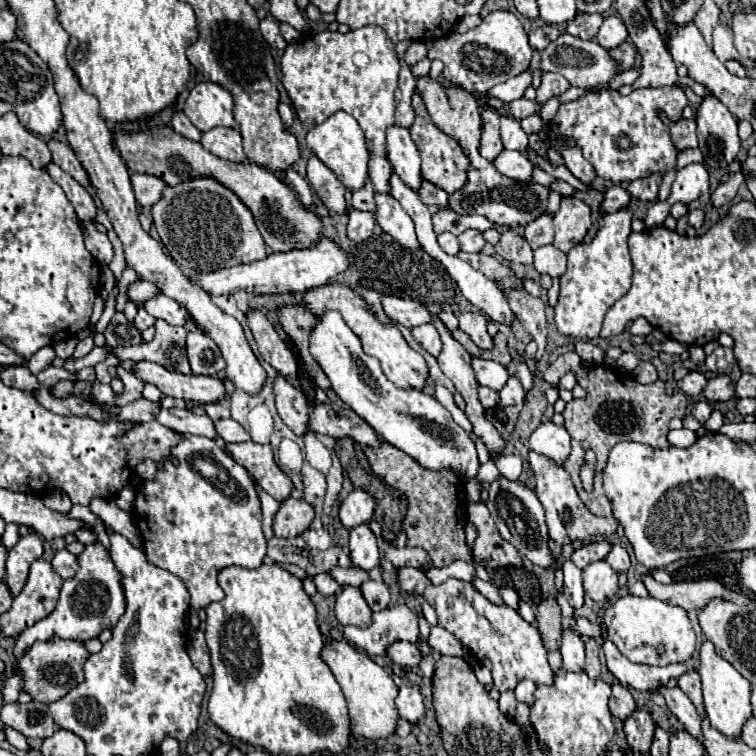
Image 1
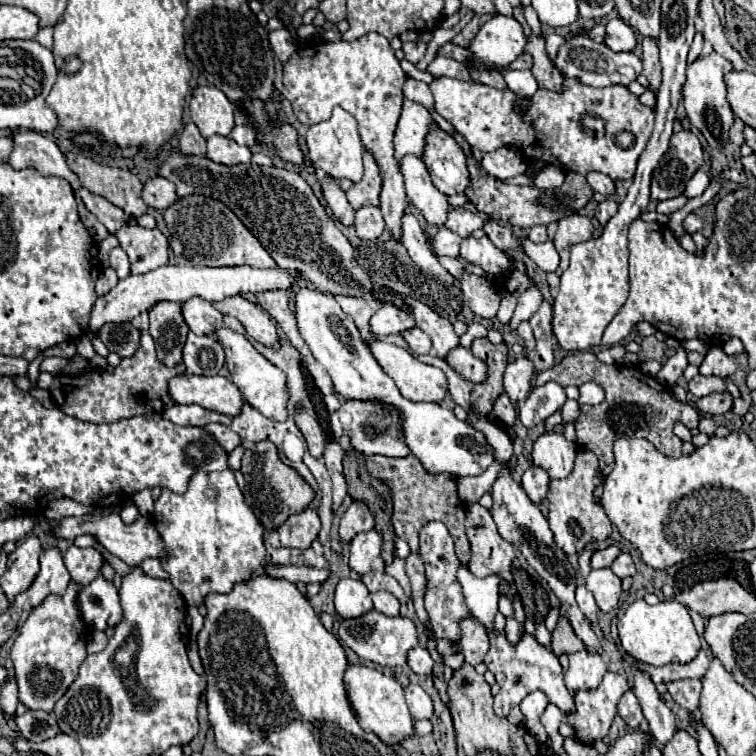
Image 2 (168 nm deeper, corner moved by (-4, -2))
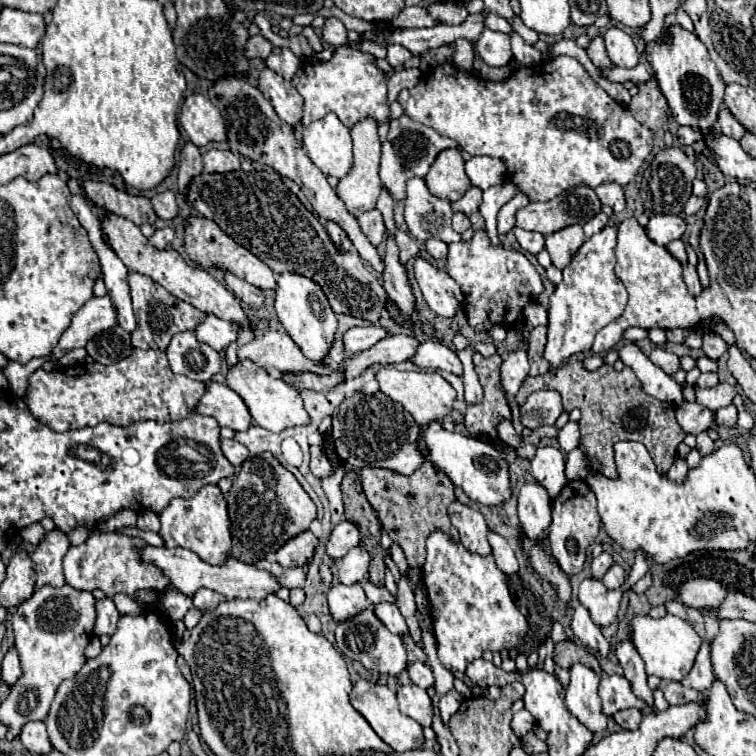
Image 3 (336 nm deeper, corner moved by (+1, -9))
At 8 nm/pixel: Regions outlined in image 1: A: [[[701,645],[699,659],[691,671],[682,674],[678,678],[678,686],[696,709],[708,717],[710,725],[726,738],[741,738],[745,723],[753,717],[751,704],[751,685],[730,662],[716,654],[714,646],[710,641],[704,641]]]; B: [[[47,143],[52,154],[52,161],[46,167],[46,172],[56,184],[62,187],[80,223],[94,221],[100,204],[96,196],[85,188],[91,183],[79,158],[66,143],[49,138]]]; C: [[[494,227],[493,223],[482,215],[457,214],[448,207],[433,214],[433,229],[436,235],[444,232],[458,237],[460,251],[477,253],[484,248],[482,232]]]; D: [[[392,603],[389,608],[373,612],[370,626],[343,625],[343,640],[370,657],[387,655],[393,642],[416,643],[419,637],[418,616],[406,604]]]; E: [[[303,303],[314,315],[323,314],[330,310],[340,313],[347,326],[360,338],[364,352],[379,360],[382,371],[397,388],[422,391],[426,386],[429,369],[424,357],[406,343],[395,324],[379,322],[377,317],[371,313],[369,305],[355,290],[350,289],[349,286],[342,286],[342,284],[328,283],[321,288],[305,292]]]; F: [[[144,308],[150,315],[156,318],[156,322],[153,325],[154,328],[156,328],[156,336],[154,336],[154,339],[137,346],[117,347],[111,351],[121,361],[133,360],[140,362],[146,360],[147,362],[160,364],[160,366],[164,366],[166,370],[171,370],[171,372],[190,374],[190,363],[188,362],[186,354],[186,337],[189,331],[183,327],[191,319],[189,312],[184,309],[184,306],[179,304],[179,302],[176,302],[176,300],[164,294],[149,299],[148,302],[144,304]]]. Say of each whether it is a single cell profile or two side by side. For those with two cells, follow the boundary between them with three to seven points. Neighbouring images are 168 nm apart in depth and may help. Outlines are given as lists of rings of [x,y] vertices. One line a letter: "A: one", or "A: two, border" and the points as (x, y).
A: two, border (695, 667), (700, 678), (703, 712)
B: two, border (51, 162), (53, 161), (59, 165), (84, 187)
C: two, border (481, 233), (477, 229), (469, 228), (456, 236)
D: one
E: one
F: two, border (156, 319), (164, 319), (173, 325), (180, 325), (182, 327)

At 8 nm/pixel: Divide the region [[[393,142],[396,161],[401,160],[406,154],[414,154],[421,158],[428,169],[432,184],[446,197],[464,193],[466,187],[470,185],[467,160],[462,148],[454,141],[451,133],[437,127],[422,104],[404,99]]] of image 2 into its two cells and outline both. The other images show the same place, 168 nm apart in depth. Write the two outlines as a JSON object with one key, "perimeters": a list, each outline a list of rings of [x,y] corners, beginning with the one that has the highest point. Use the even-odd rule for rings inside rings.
{"perimeters":[[[[404,99],[393,141],[396,161],[406,154],[421,158],[426,145],[426,135],[432,127],[437,125],[428,110],[422,104]]],[[[432,127],[426,135],[421,160],[428,169],[432,184],[447,196],[464,193],[470,185],[467,160],[451,133]]]]}

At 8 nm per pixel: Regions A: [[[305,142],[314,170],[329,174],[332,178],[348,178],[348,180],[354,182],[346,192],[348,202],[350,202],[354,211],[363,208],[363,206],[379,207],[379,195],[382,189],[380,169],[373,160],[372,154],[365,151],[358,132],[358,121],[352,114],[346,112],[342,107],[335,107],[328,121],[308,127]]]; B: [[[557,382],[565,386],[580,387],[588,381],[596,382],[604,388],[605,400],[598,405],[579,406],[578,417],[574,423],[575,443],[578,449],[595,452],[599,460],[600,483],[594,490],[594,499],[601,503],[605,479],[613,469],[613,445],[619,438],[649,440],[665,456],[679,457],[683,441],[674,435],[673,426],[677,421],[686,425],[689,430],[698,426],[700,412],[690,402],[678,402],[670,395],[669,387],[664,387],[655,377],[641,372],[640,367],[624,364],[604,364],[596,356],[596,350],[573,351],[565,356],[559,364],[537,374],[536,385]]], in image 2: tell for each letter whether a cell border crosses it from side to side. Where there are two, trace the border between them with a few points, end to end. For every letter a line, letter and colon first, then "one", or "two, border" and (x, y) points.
A: two, border (365, 151), (362, 156), (362, 176), (354, 183)
B: one

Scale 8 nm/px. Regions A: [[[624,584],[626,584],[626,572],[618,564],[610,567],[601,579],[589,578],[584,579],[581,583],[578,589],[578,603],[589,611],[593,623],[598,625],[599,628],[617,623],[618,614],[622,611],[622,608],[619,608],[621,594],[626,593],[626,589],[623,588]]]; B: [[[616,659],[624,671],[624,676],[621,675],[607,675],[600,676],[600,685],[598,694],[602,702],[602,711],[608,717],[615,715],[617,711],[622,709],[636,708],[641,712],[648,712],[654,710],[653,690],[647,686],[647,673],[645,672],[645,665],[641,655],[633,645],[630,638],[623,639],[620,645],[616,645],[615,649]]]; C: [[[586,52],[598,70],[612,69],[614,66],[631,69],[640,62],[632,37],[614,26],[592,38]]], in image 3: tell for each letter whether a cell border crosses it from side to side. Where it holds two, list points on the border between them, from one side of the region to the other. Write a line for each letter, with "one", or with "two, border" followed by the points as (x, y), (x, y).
A: two, border (601, 579), (608, 588), (618, 589), (622, 587)
B: two, border (623, 676), (630, 682), (632, 690), (649, 705), (650, 709)
C: two, border (601, 35), (607, 56), (614, 65)

